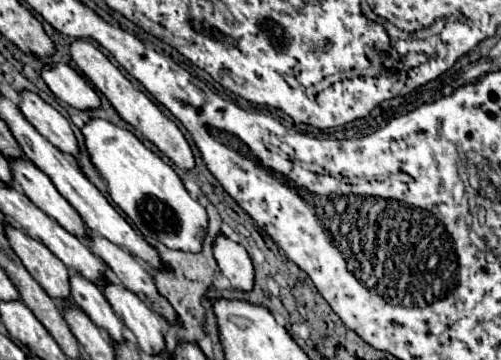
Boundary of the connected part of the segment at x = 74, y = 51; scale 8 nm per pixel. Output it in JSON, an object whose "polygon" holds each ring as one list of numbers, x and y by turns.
{"polygon":[[75,40,71,44,71,56,75,60,75,64,81,68,81,72,95,84,95,88,111,102,111,106,115,108,115,112,125,120,129,122,133,128,137,128,149,142,153,142,175,166,179,168,185,168,185,170,191,170,195,160,193,160,193,152,191,152,191,146,187,144,183,132,179,130,179,126,167,118,159,108,157,104,153,104,149,100,147,94,143,94,141,90,137,90,125,76,123,72,99,50,99,48,93,48,93,44,89,40]]}

